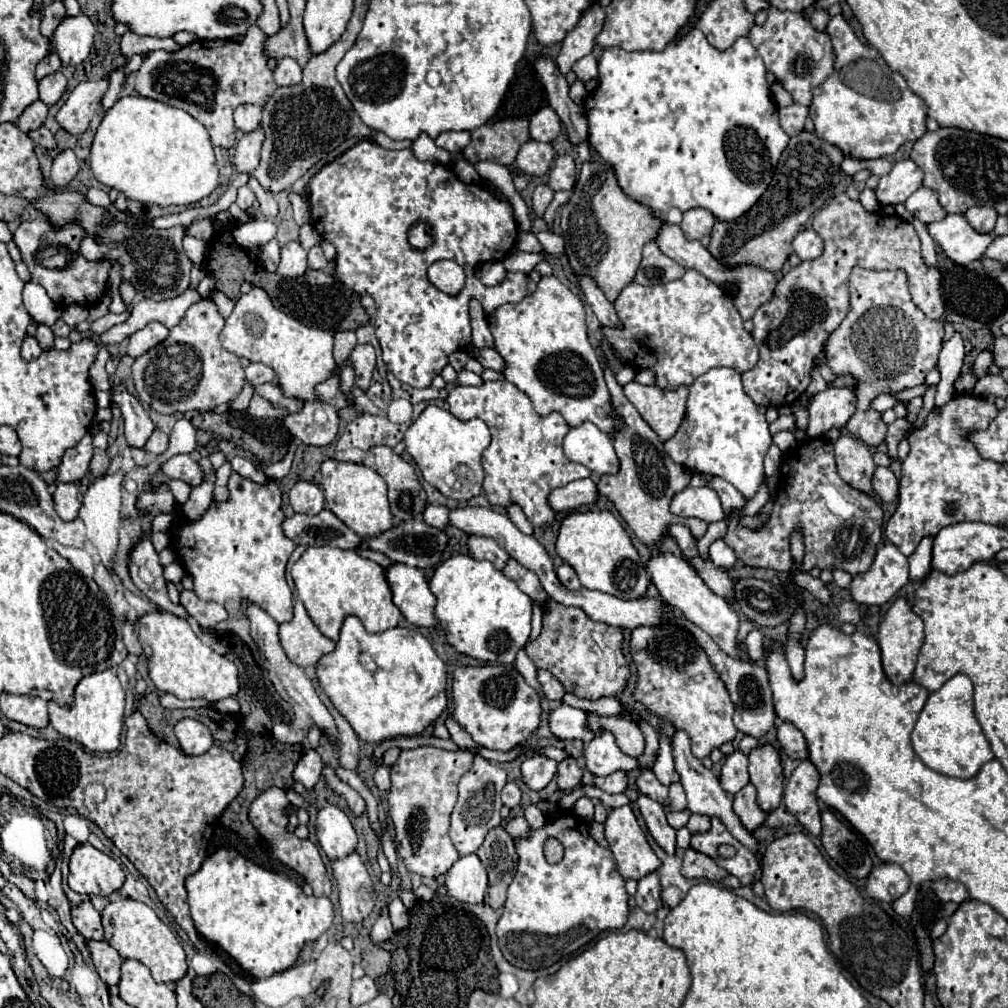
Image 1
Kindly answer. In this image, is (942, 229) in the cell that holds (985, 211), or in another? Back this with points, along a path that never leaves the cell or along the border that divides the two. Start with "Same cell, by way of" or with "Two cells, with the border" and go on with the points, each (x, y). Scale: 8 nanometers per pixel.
Two cells, with the border (965, 215), (967, 222), (969, 222), (970, 227), (973, 228), (973, 230), (976, 230), (981, 234), (993, 233)

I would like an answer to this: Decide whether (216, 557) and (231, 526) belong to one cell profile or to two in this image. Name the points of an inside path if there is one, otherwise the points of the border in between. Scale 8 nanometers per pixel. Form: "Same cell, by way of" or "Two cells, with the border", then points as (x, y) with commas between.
Same cell, by way of (229, 546)

